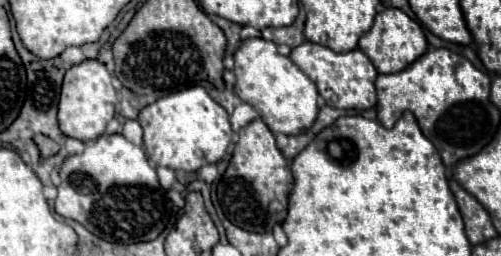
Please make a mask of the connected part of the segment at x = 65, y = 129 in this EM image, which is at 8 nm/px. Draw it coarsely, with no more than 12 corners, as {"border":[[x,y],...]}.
{"border":[[99,60],[65,74],[61,132],[99,138],[115,116],[117,92]]}

